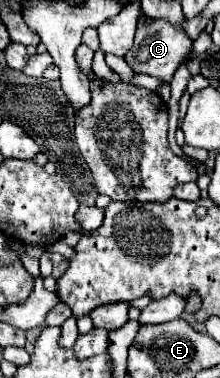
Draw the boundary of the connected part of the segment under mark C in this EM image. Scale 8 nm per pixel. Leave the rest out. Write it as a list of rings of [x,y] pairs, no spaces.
[[[152,19],[150,25],[138,25],[138,31],[136,33],[138,35],[134,39],[134,45],[126,53],[126,57],[124,57],[126,63],[132,67],[134,73],[152,75],[152,77],[158,77],[158,79],[170,83],[176,67],[182,61],[188,61],[188,55],[192,51],[192,41],[182,31],[174,29],[166,21],[158,21],[158,19]]]

